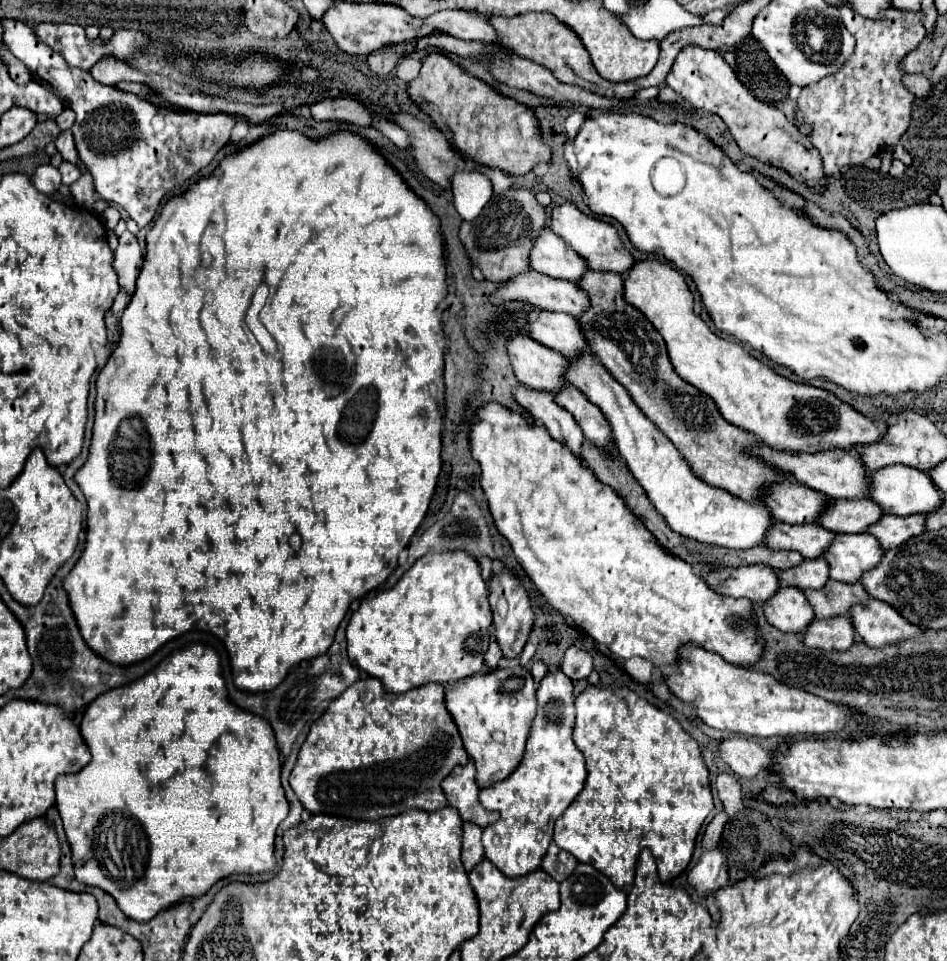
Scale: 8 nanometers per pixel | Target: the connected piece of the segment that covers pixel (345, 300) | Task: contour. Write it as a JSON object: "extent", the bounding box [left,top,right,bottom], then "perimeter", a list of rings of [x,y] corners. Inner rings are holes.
{"extent":[63,130,447,692],"perimeter":[[[277,130],[261,140],[257,140],[255,144],[243,146],[241,150],[229,154],[227,158],[221,160],[221,164],[215,168],[213,174],[209,176],[201,176],[195,184],[191,184],[183,194],[179,196],[171,196],[159,218],[155,220],[155,224],[151,226],[151,230],[147,232],[147,252],[145,252],[145,260],[137,278],[137,290],[131,298],[131,302],[127,304],[127,308],[121,314],[121,334],[119,334],[119,342],[113,348],[107,364],[103,366],[103,370],[97,376],[97,400],[95,400],[95,426],[93,426],[93,440],[91,440],[91,448],[89,448],[89,456],[85,460],[85,464],[77,470],[75,474],[75,482],[79,484],[81,492],[87,498],[87,540],[85,540],[85,552],[81,554],[81,558],[77,560],[77,564],[73,566],[73,570],[65,576],[63,586],[69,594],[69,602],[71,602],[71,610],[75,612],[79,630],[85,638],[85,642],[97,652],[101,654],[105,660],[113,662],[113,664],[133,664],[139,662],[147,656],[151,656],[159,646],[163,646],[167,640],[187,632],[193,628],[193,624],[199,630],[207,630],[213,632],[215,636],[219,636],[225,642],[225,648],[229,652],[231,658],[231,666],[233,666],[233,676],[235,676],[235,684],[241,690],[249,690],[249,692],[265,692],[265,690],[273,690],[289,672],[289,668],[297,662],[301,662],[303,658],[315,658],[319,654],[325,654],[329,650],[329,646],[333,644],[337,626],[341,624],[341,620],[347,614],[349,604],[367,594],[369,590],[377,588],[379,584],[383,584],[387,580],[387,576],[395,570],[397,566],[397,556],[399,552],[409,544],[411,536],[415,534],[415,530],[419,528],[431,496],[435,492],[435,484],[437,484],[437,476],[441,470],[441,422],[443,422],[443,414],[439,410],[437,400],[431,396],[431,382],[435,380],[437,372],[443,370],[443,360],[445,360],[445,336],[441,330],[441,314],[443,310],[439,310],[439,304],[447,298],[447,256],[445,256],[445,244],[443,244],[443,236],[441,236],[441,220],[439,216],[429,208],[429,204],[419,198],[409,184],[403,180],[403,176],[385,160],[385,156],[361,134],[351,132],[351,130],[337,130],[333,134],[327,134],[323,138],[309,138],[305,134],[301,134],[299,130]],[[195,250],[201,252],[199,258],[199,266],[195,268]],[[203,252],[211,254],[211,262],[205,264],[203,262]],[[259,284],[267,284],[269,286],[269,298],[267,304],[263,306],[259,318],[263,322],[263,326],[269,330],[269,334],[275,338],[279,350],[269,356],[267,352],[263,352],[263,348],[257,344],[257,340],[249,334],[247,324],[245,324],[245,314],[251,306],[251,298],[257,290]],[[397,348],[403,350],[403,356],[397,356]],[[389,440],[395,440],[397,444],[397,452],[389,452]],[[403,446],[409,448],[409,452],[403,452]],[[293,532],[299,532],[303,538],[301,550],[294,552],[289,545],[289,538]]]}

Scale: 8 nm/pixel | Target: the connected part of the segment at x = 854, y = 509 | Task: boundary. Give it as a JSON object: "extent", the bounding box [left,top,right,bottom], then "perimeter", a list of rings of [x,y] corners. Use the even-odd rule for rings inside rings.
{"extent":[819,498,883,534],"perimeter":[[[865,498],[865,500],[835,500],[827,506],[827,510],[821,514],[819,524],[833,532],[849,532],[849,534],[861,534],[867,532],[873,522],[879,522],[883,518],[883,510],[877,502]]]}

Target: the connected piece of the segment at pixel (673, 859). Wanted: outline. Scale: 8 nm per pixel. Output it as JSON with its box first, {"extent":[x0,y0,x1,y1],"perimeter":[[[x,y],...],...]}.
{"extent":[553,688,713,890],"perimeter":[[[585,688],[577,700],[577,720],[573,740],[587,760],[587,782],[579,798],[555,822],[553,840],[559,848],[571,852],[579,862],[593,864],[619,890],[633,884],[633,870],[643,848],[653,852],[659,868],[659,880],[667,882],[679,876],[693,854],[693,844],[701,824],[713,810],[709,770],[701,758],[697,742],[665,710],[645,702],[627,688]]]}

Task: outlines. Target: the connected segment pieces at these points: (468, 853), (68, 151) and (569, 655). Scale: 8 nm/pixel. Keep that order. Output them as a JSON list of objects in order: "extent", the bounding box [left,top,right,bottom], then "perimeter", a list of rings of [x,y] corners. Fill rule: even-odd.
[{"extent":[461,822,483,872],"perimeter":[[[471,822],[463,826],[463,852],[461,852],[461,860],[463,860],[463,866],[465,866],[467,872],[483,858],[481,834],[483,834],[483,830],[479,830],[479,826],[471,826]]]},{"extent":[55,130,79,164],"perimeter":[[[65,130],[59,134],[59,140],[55,140],[55,146],[57,150],[61,152],[63,160],[69,160],[73,164],[79,162],[79,156],[77,156],[77,150],[75,150],[75,142],[73,142],[73,134],[71,130]]]},{"extent":[561,646,593,680],"perimeter":[[[569,646],[561,664],[561,670],[571,678],[571,680],[581,680],[587,678],[593,672],[593,658],[577,648],[577,646]]]}]

